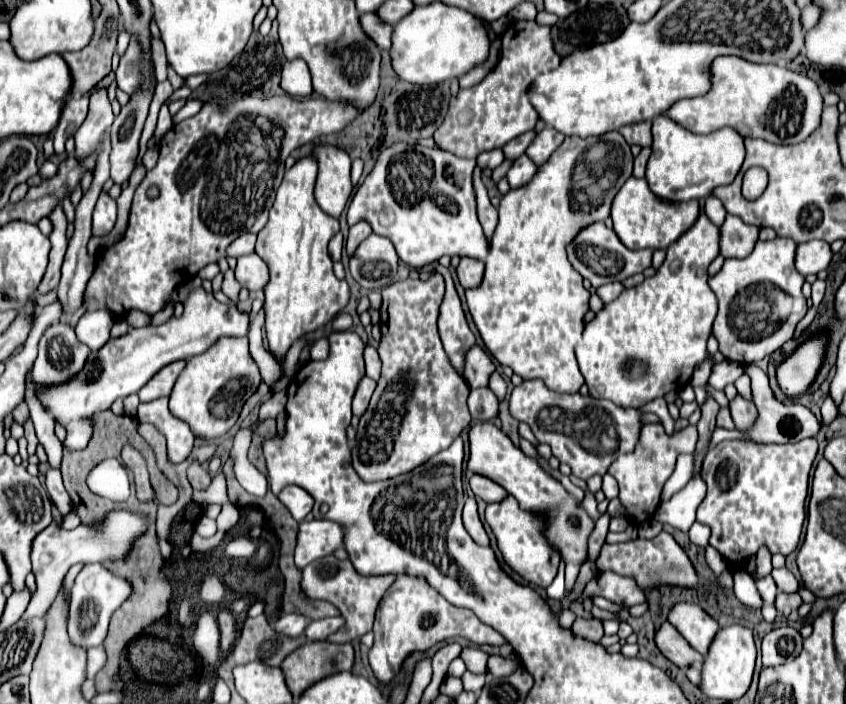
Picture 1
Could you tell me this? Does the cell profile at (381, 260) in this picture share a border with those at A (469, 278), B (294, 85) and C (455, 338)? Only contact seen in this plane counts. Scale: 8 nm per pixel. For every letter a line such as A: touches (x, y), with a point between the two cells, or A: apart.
A: apart
B: apart
C: apart

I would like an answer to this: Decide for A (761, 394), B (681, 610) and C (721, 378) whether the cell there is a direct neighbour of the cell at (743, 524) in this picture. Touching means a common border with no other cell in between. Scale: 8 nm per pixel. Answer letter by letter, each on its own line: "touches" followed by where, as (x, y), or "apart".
A: touches (781, 443)
B: apart
C: apart

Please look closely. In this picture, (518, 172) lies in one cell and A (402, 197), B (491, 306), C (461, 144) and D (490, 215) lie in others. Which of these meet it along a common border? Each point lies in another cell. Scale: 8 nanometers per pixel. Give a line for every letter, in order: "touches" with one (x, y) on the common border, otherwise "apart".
A: apart
B: touches (528, 181)
C: apart
D: apart

